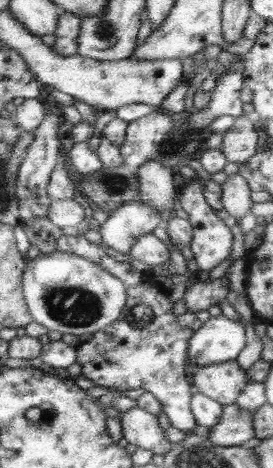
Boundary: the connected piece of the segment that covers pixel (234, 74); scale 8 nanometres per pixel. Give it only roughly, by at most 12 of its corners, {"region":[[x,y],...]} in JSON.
{"region":[[241,57],[218,76],[208,103],[186,121],[198,133],[221,115],[244,115]]}

